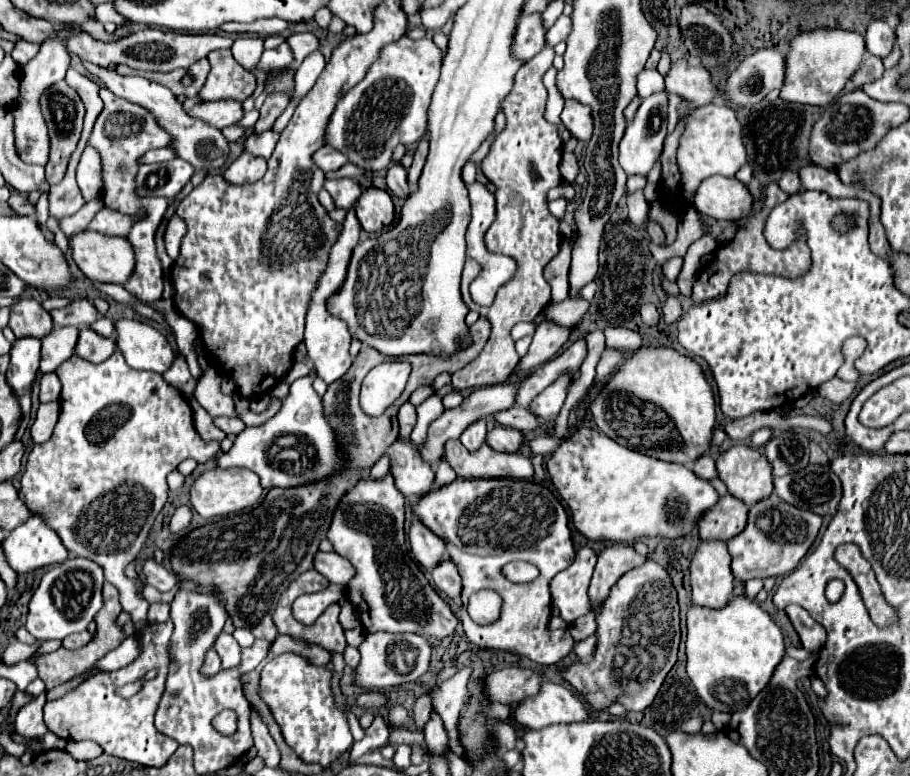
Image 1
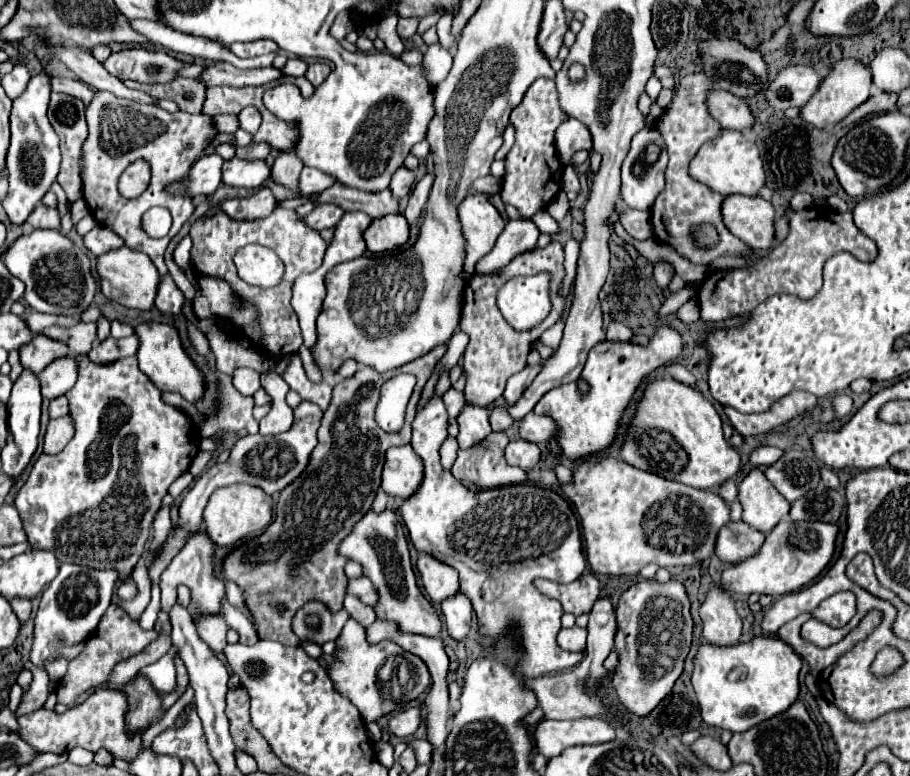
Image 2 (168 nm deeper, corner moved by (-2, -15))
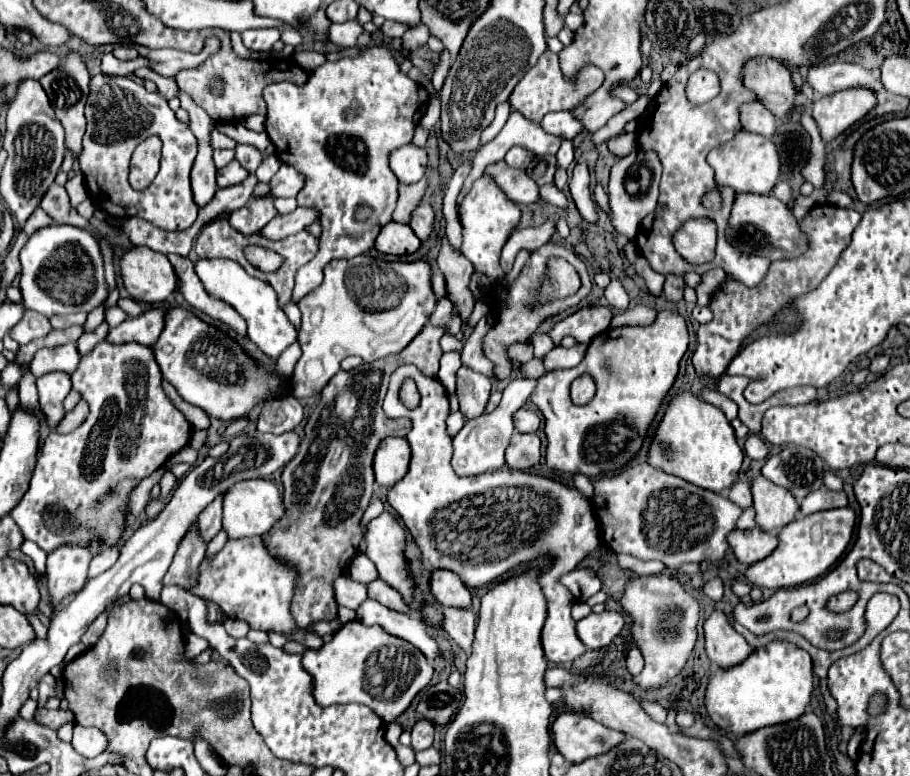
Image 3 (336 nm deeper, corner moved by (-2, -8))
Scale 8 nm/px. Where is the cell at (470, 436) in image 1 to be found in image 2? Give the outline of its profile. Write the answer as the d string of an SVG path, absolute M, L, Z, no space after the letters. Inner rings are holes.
M467 404L459 414L457 422L459 422L459 436L457 436L459 448L473 448L491 434L487 408Z

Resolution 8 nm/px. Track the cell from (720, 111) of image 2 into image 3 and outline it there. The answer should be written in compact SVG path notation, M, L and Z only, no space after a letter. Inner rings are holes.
M759 101L747 103L741 107L741 119L743 119L743 129L751 133L759 133L763 137L773 137L777 129L777 119L771 111L767 111Z

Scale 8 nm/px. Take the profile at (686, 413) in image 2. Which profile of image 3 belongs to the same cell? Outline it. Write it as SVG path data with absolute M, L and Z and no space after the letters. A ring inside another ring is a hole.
M687 391L669 403L669 409L665 411L657 435L649 447L649 463L701 489L727 493L727 489L731 489L739 477L743 449L739 447L735 431L723 411Z

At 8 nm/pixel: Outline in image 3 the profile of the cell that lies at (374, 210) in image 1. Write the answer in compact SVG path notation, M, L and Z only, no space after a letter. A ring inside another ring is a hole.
M389 223L381 229L377 241L375 241L375 249L379 253L385 255L407 255L407 253L415 253L419 249L421 241L419 237L413 233L413 229L409 225L403 223Z

